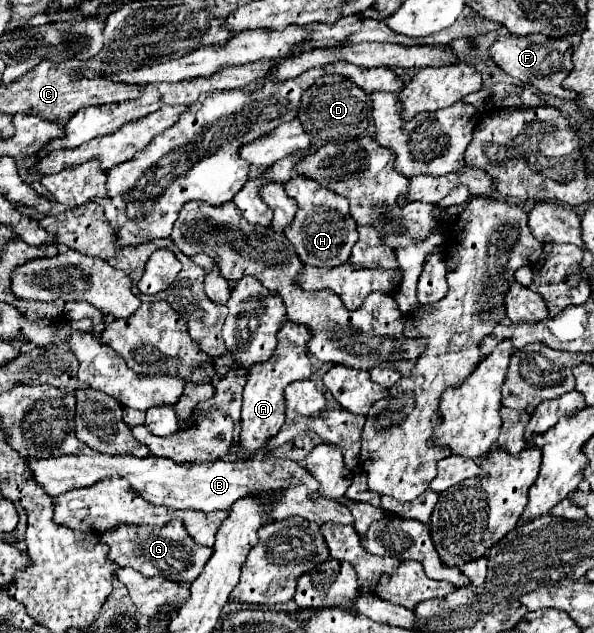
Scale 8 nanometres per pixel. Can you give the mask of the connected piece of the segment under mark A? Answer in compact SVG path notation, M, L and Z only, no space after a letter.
M284 321L276 337L278 337L278 345L272 357L264 363L252 365L252 369L248 371L248 381L242 395L240 443L248 451L256 451L272 435L280 431L284 423L284 411L286 411L284 387L296 379L310 379L312 375L312 363L308 357L308 337L312 337L312 331L304 329L304 325L294 325L292 321Z

